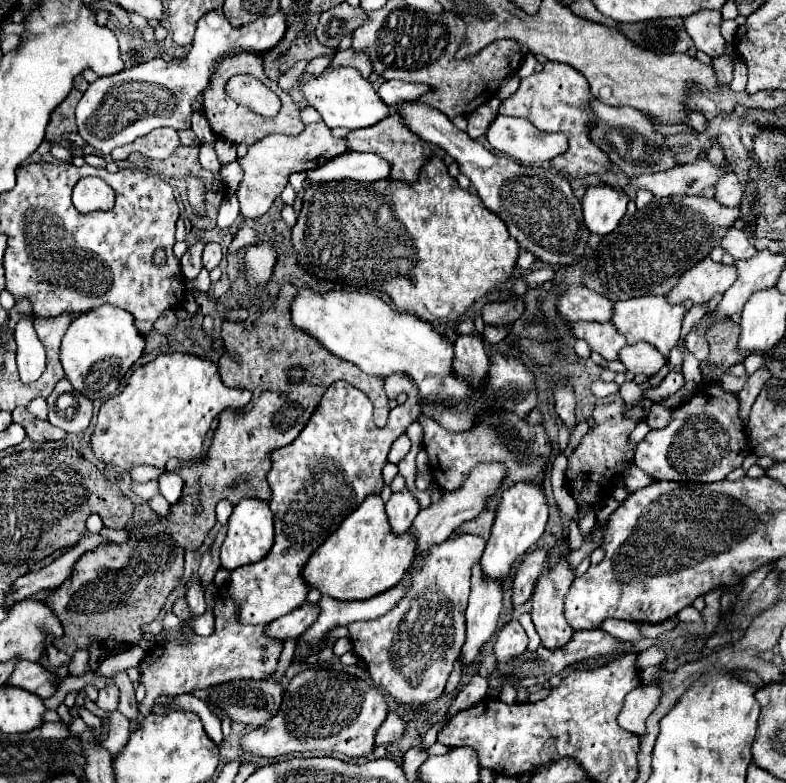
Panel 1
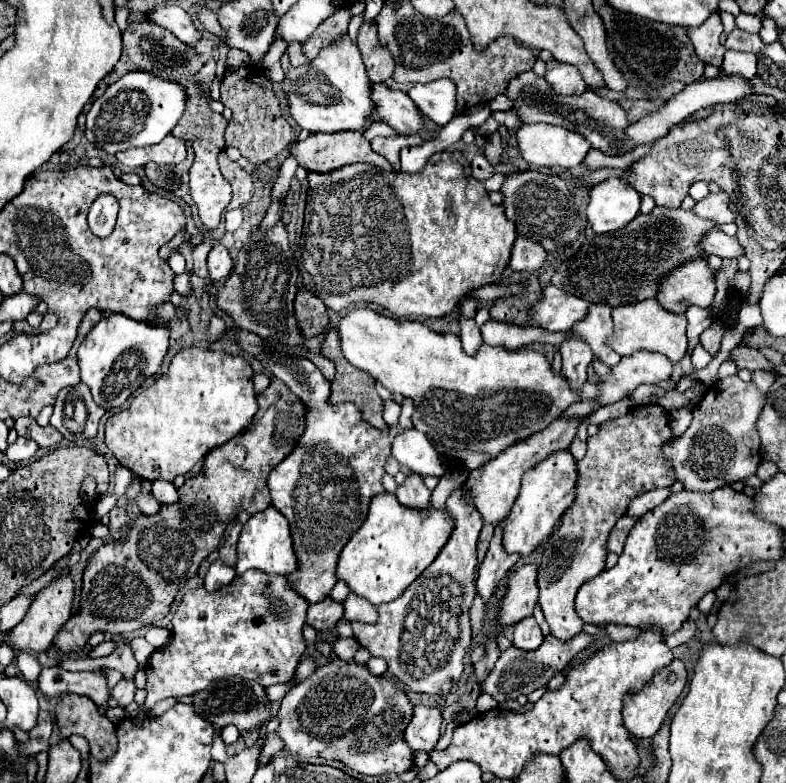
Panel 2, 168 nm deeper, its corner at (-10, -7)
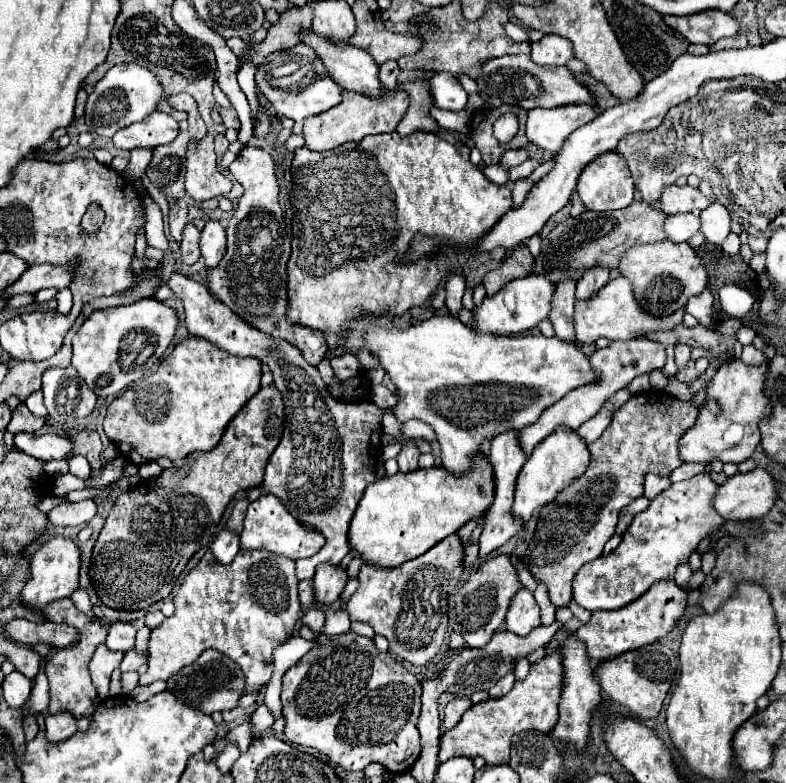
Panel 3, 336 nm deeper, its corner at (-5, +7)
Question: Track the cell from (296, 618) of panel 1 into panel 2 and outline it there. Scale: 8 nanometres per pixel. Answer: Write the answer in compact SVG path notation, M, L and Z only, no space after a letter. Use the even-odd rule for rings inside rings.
M323 598L321 602L315 602L307 610L307 624L311 624L315 630L325 632L335 628L335 624L343 618L343 604L335 602L333 598Z

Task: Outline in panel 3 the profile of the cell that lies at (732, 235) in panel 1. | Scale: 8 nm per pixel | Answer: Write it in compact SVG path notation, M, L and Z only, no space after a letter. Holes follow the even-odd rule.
M676 214L676 216L670 216L666 220L666 234L668 234L668 240L672 242L688 242L692 236L700 234L702 230L702 220L700 216L694 216L694 214Z

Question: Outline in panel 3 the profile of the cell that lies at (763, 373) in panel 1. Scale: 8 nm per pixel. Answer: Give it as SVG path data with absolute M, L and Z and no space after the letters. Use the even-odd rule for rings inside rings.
M744 346L744 348L742 348L740 360L742 360L744 364L756 366L756 364L764 364L768 358L766 358L766 354L764 354L762 350L756 350L754 346Z

